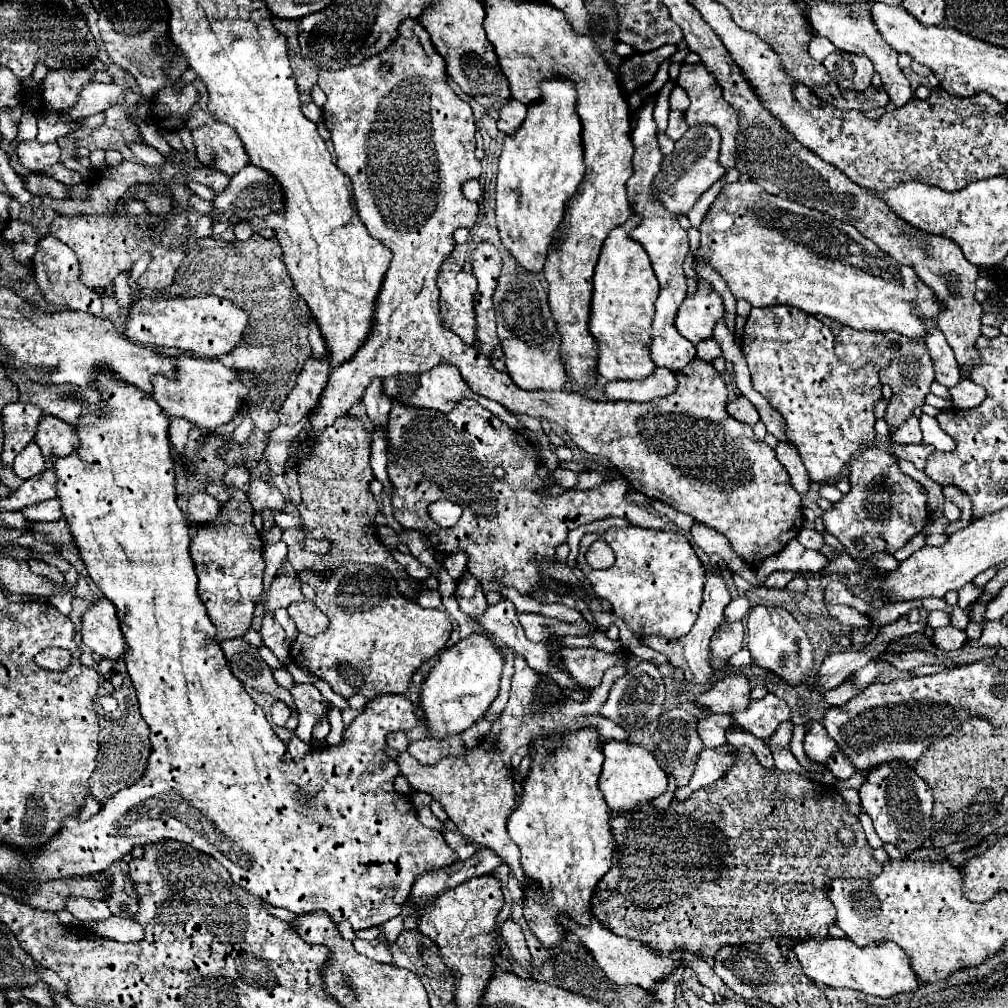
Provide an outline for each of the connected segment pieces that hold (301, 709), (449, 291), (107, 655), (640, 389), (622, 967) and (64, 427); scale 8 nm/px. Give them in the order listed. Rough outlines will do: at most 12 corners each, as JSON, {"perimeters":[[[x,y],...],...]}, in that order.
{"perimeters":[[[286,665],[274,679],[292,693],[300,723],[296,735],[312,741],[312,729],[328,719],[330,703],[308,683],[296,683]],[[440,273],[444,325],[476,343],[472,273]],[[100,599],[84,615],[82,641],[104,659],[128,651],[116,607]],[[658,367],[640,381],[612,381],[612,401],[648,403],[676,393],[676,373]],[[594,915],[558,921],[616,985],[652,985],[678,965],[644,941],[620,937]],[[46,413],[34,439],[50,459],[78,447],[74,427]]]}

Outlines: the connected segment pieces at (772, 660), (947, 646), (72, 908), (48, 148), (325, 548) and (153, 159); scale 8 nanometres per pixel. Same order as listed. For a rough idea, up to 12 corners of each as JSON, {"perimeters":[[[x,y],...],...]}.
{"perimeters":[[[782,607],[748,613],[752,659],[788,683],[812,671],[804,627]],[[952,625],[934,629],[932,643],[942,651],[958,651],[966,631]],[[86,897],[64,901],[78,921],[106,919],[112,915],[106,903]],[[24,141],[18,159],[32,171],[60,161],[58,143]],[[302,539],[306,551],[328,555],[332,549],[332,541],[324,539],[324,543],[308,543]],[[127,143],[136,160],[159,166],[164,156],[153,147]]]}

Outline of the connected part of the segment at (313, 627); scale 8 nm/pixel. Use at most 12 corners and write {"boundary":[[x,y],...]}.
{"boundary":[[312,601],[292,603],[288,615],[298,631],[318,635],[328,617]]}

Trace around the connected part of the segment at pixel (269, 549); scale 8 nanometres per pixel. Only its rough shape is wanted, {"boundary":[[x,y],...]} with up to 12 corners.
{"boundary":[[283,541],[266,544],[263,591],[269,589],[276,572],[286,558]]}

